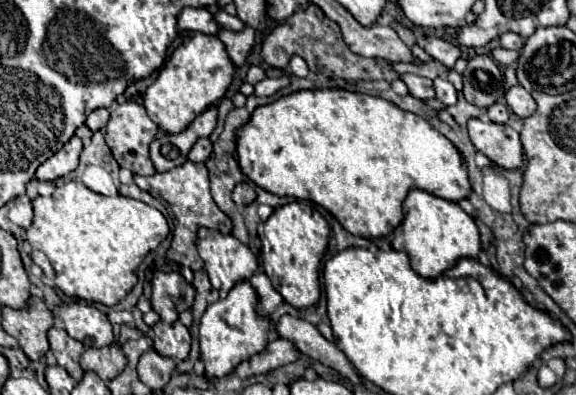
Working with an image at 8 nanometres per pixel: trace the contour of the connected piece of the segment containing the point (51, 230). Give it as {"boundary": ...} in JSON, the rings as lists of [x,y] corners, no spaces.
{"boundary":[[[68,181],[50,197],[36,197],[34,221],[26,229],[32,261],[56,287],[76,299],[116,305],[136,285],[136,269],[146,253],[158,247],[170,233],[164,215],[130,197],[96,195],[80,181]]]}

